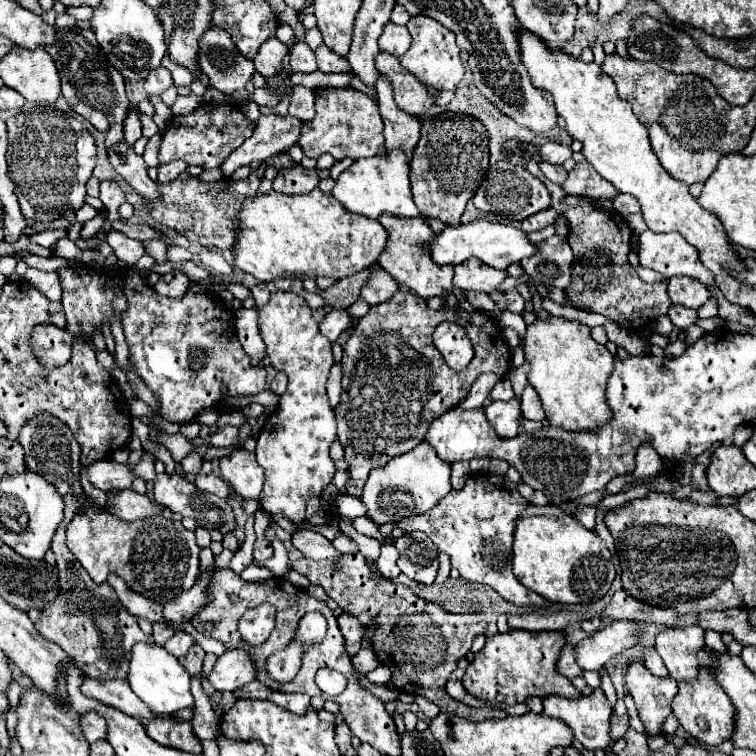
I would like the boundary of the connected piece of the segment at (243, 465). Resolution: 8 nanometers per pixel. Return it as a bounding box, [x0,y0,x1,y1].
[219,448,265,500]

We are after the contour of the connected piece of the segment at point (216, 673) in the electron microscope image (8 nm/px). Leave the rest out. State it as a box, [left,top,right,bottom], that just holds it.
[207,648,253,692]

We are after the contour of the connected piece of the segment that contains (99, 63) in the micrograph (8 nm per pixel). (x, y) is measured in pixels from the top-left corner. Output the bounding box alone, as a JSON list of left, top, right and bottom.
[45,26,129,132]

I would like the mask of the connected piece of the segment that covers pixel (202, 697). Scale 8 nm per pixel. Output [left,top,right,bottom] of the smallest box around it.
[190,677,220,740]

